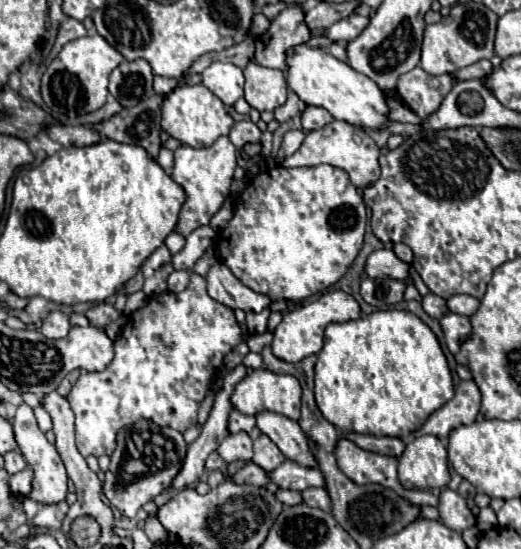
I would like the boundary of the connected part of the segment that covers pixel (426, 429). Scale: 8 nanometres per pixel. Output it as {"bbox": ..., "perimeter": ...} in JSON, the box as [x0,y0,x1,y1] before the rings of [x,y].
{"bbox":[414,380,480,440],"perimeter":[[[472,380],[460,382],[456,396],[446,402],[440,410],[428,416],[428,420],[414,432],[414,436],[432,434],[440,440],[448,438],[450,432],[462,424],[472,424],[480,408],[480,392]]]}

